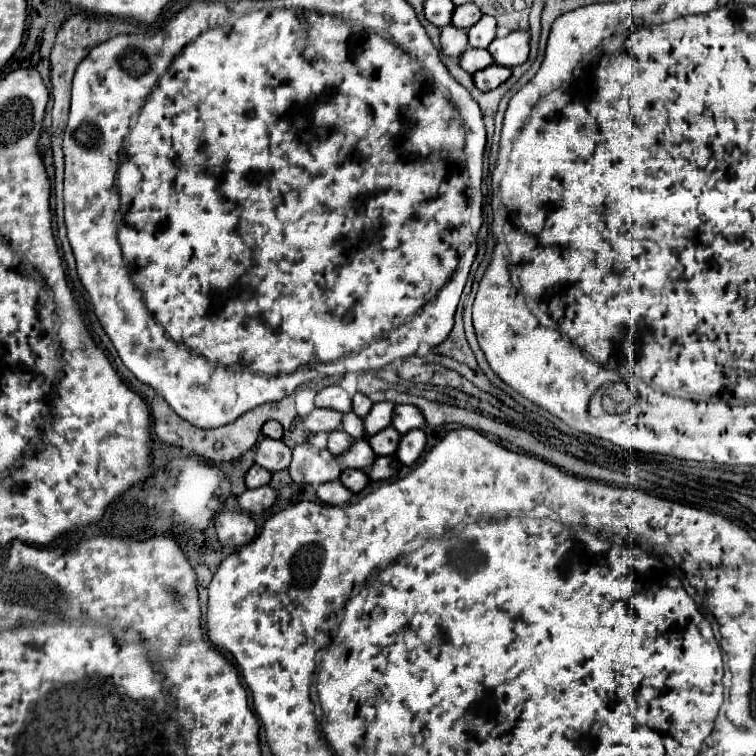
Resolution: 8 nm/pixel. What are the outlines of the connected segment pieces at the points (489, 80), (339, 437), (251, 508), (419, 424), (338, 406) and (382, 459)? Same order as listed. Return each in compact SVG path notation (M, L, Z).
M493 64L489 68L483 68L475 74L475 86L481 88L481 90L493 90L497 88L499 84L503 84L507 78L511 76L511 70L505 68L505 66L499 66L499 64Z
M337 430L337 432L331 432L331 434L329 434L329 446L327 446L327 450L333 452L335 456L341 456L343 452L349 450L349 444L353 444L353 442L355 442L355 440L353 440L347 432Z
M261 486L261 488L255 488L255 490L245 490L241 496L239 496L239 508L249 512L249 514L259 514L267 508L273 506L277 494L271 486Z
M395 406L395 414L393 414L393 428L397 428L397 432L401 434L407 434L411 430L417 430L417 428L423 428L425 424L425 418L421 414L421 410L417 406Z
M327 386L315 396L317 408L331 408L337 412L351 412L351 396L341 386Z
M379 456L369 472L369 478L377 482L389 480L399 472L399 468L401 468L401 462L397 460L397 456Z

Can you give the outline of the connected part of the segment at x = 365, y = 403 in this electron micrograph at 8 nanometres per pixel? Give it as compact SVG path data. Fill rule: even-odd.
M357 392L357 394L353 396L353 412L355 412L359 418L365 418L367 412L371 410L371 406L373 406L373 402L371 402L365 394Z

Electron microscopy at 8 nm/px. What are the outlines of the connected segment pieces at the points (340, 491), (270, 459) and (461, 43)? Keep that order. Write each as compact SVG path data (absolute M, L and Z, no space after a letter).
M333 480L333 482L325 482L317 488L317 496L325 502L325 504L347 504L351 500L351 492L341 484L341 480Z
M265 438L259 448L257 448L257 458L255 462L263 468L267 468L269 472L277 472L283 470L291 464L291 448L281 442L281 440L273 440L273 438Z
M453 24L441 28L441 48L447 56L461 56L467 50L467 30Z

